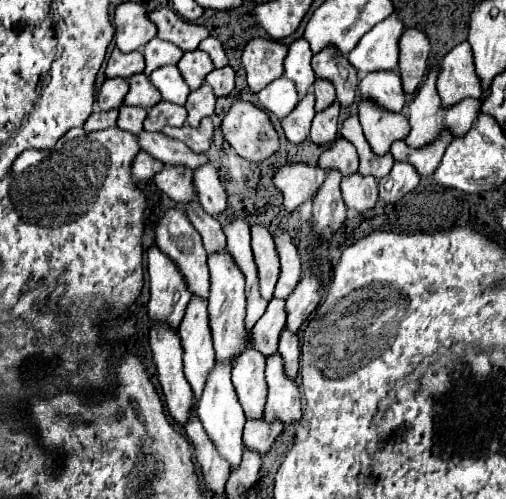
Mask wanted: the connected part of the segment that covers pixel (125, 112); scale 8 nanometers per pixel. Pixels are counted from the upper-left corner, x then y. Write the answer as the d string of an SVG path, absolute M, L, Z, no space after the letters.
M122 106L120 108L120 118L118 118L118 128L128 130L132 134L142 132L142 122L144 122L146 110L144 108L134 108L134 106Z

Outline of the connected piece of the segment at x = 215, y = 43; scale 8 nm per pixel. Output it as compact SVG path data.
M206 38L206 40L202 40L204 44L200 44L200 50L204 50L204 52L208 52L208 56L212 58L212 62L214 62L214 68L224 68L224 66L228 66L228 58L226 58L226 54L224 54L224 48L222 48L222 44L220 44L220 40L218 38Z

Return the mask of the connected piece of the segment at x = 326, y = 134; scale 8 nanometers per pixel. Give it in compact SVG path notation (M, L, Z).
M334 102L332 108L326 108L324 112L318 112L312 120L312 130L310 130L310 140L318 146L332 144L336 140L338 132L338 114L340 114L340 104Z

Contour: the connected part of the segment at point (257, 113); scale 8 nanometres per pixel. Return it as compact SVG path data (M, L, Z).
M234 102L222 122L224 138L248 162L264 162L280 148L268 114L250 102Z

